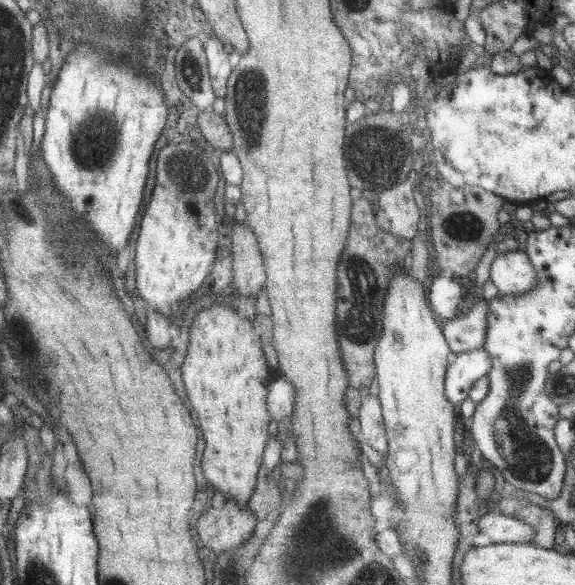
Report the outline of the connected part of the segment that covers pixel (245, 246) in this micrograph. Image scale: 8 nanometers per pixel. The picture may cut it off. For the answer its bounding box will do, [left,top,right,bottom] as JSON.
[232,222,265,297]

